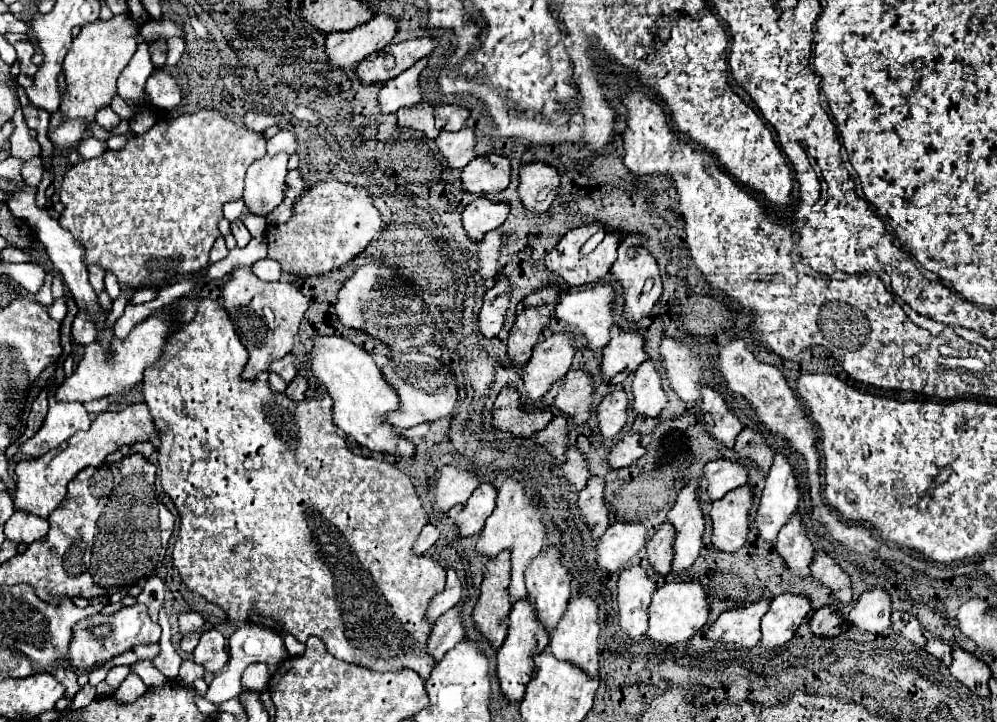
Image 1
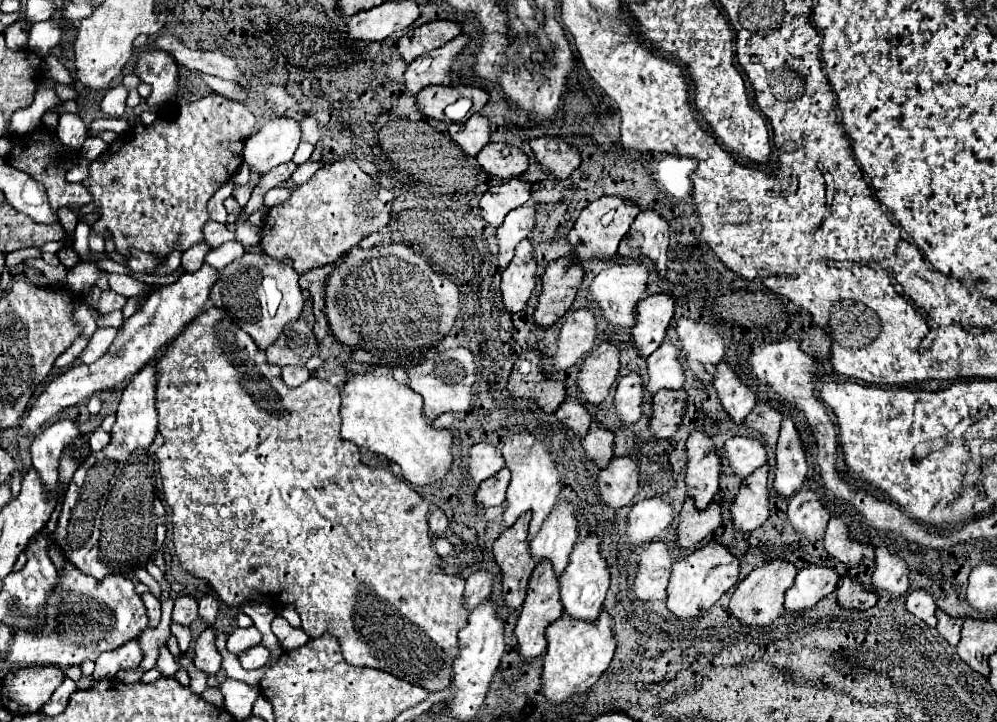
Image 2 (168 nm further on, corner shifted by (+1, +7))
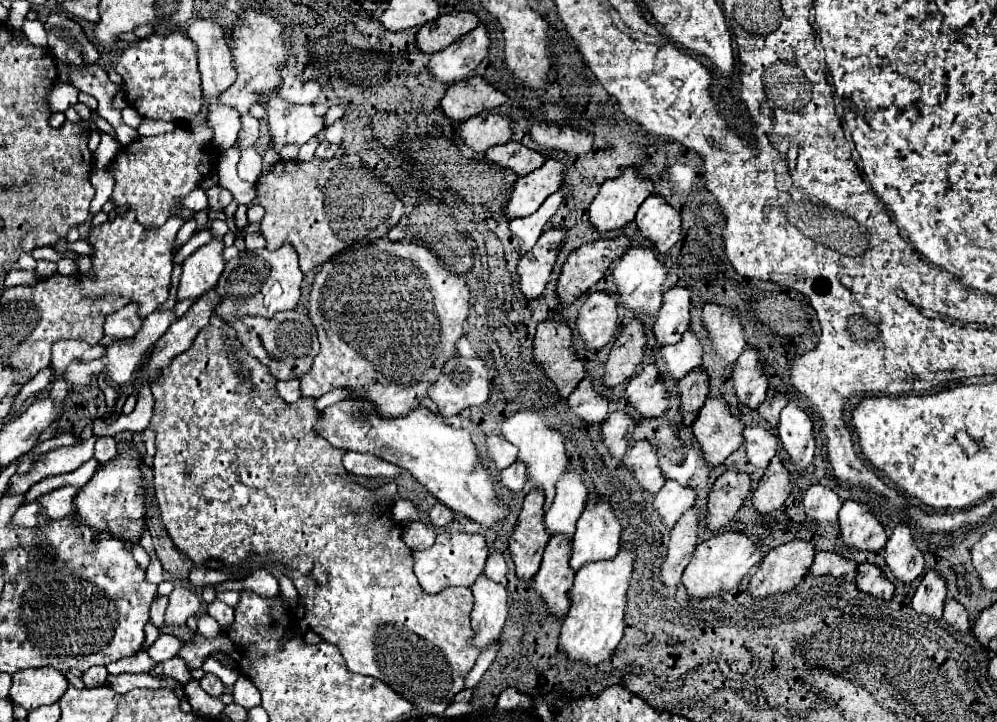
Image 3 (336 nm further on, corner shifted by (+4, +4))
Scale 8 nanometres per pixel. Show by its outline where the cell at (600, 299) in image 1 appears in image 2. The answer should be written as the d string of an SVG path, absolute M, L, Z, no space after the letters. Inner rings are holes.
M637 263L615 265L615 267L609 267L609 269L601 271L593 279L593 283L591 283L589 291L587 291L587 299L591 299L599 307L601 317L609 325L631 327L635 323L633 321L633 307L641 299L645 289L647 289L647 267L645 265L637 265Z

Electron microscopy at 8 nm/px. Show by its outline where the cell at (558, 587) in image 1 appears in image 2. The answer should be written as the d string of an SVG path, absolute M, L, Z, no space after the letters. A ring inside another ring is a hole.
M557 503L545 519L539 533L529 541L529 551L535 561L549 561L557 577L569 565L571 549L577 541L577 519L569 503Z

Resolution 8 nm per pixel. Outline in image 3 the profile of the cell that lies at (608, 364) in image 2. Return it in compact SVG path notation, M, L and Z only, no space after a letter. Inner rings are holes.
M640 318L630 320L630 324L618 334L614 342L614 348L606 362L604 384L618 386L624 380L632 378L644 360L646 344L648 344L648 338L644 332L644 322Z

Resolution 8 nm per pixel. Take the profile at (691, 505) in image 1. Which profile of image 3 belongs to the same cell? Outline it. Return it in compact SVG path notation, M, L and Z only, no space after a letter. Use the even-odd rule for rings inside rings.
M708 398L692 428L710 466L722 464L744 444L742 430L746 426L738 416L730 414L730 404L724 398Z

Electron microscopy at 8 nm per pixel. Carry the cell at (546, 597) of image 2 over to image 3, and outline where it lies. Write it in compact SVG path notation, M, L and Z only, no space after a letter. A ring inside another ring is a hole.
M554 534L548 540L540 570L534 576L536 592L546 600L546 610L562 618L570 606L570 588L576 570L570 566L572 542L566 534Z

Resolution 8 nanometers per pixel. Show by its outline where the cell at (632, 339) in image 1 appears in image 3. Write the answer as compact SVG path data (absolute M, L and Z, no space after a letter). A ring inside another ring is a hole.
M672 288L664 292L664 304L654 324L654 334L660 346L680 342L682 334L690 328L692 294L688 288Z

